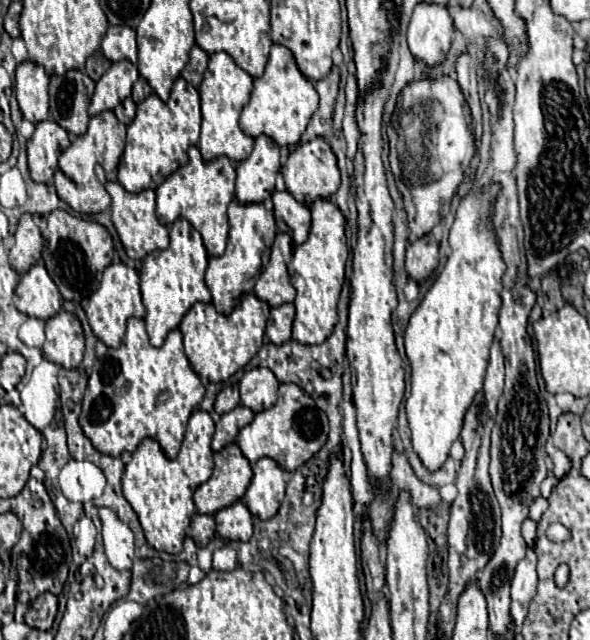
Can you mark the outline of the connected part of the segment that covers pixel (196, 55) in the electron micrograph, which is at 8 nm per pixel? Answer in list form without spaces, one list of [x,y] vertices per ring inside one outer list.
[[[195,45],[191,49],[191,53],[189,53],[189,63],[185,65],[181,77],[185,77],[191,85],[197,87],[201,83],[201,79],[203,79],[205,69],[207,69],[207,59],[209,59],[209,55],[199,45]]]

